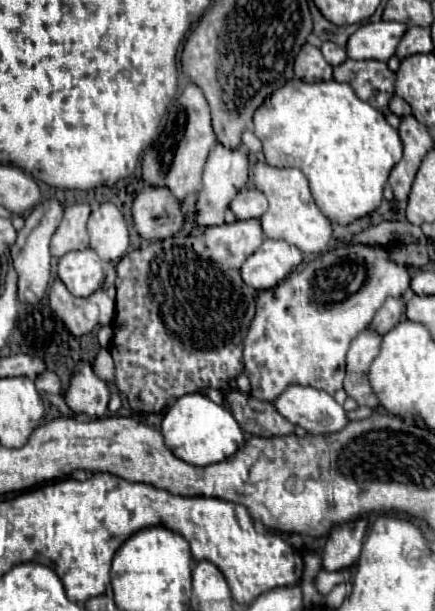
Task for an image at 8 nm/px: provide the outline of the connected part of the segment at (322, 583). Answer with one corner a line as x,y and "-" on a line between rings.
355,565
345,567
345,569
337,569
337,571
325,571
325,569
323,569
323,571
317,575
317,589
319,589
323,595
327,595
335,585
349,581
353,569
355,569

